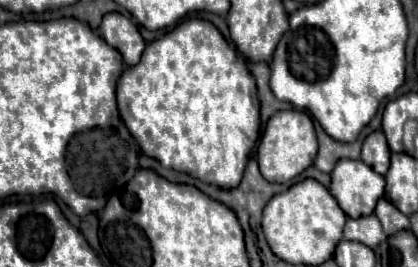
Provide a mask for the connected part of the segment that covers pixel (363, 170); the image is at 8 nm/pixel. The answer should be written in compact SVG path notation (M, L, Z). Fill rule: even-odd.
M338 160L332 170L330 192L346 216L366 216L384 196L384 176L374 172L362 160Z

